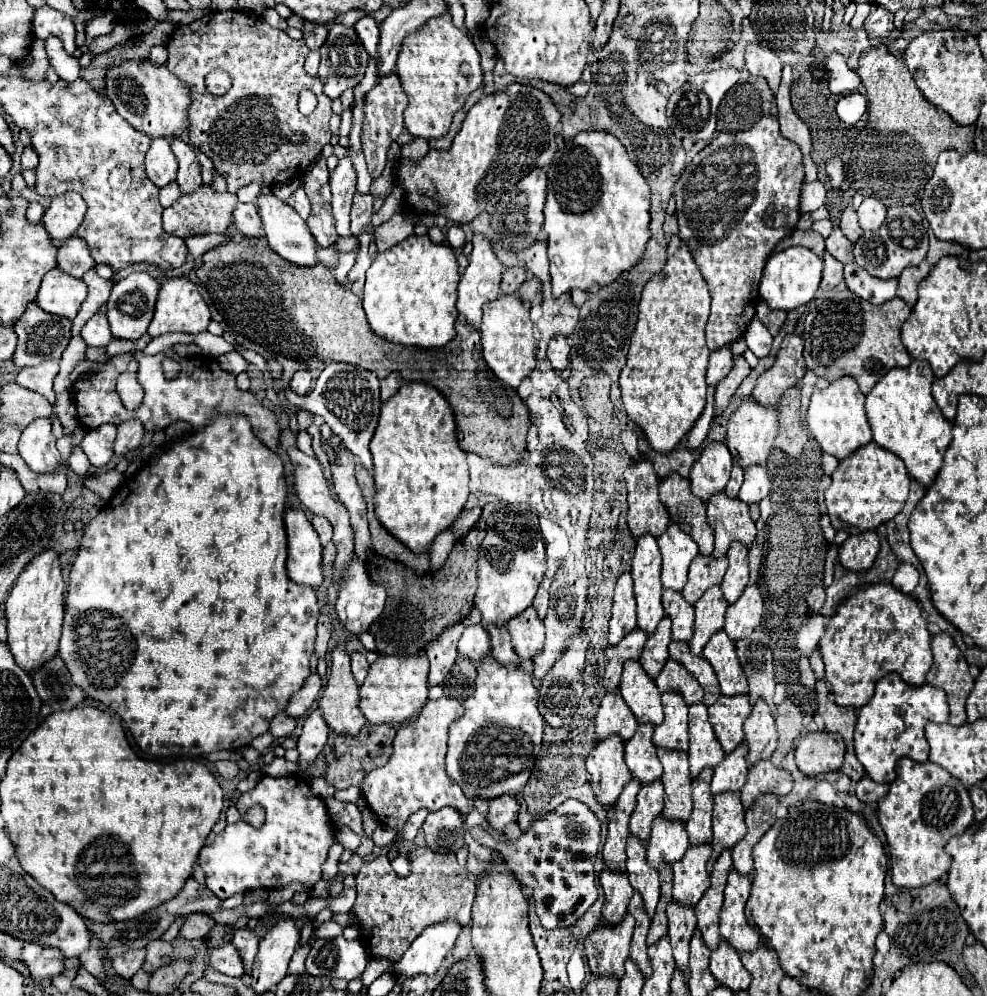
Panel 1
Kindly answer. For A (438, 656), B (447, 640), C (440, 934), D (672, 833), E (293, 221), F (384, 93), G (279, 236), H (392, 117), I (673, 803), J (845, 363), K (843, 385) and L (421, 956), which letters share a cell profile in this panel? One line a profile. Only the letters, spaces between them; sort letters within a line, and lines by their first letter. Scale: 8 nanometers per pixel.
A B
C L
D
E G
F H
I
J
K

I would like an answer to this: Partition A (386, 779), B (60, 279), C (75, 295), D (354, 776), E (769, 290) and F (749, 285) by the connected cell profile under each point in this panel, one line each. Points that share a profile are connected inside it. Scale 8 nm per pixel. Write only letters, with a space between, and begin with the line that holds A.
A
B C
D
E
F

